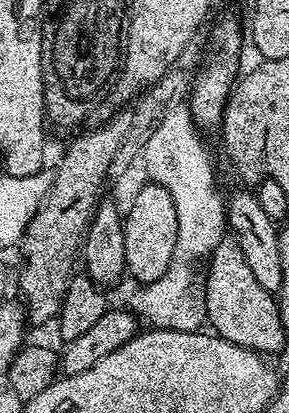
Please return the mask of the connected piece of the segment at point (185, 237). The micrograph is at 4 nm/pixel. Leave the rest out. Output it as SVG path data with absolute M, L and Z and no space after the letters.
M175 105L166 111L162 122L153 129L153 135L147 141L142 155L142 167L149 179L155 185L166 188L174 200L174 212L178 212L178 244L174 248L174 256L170 260L170 268L166 268L166 276L158 280L141 285L128 298L127 309L133 315L148 321L147 325L161 330L191 330L199 331L205 325L207 312L204 299L204 283L196 279L196 262L208 260L212 250L217 247L226 233L226 202L216 191L216 180L212 176L212 162L208 159L208 152L204 142L200 139L201 131L192 119L192 111L187 105Z

